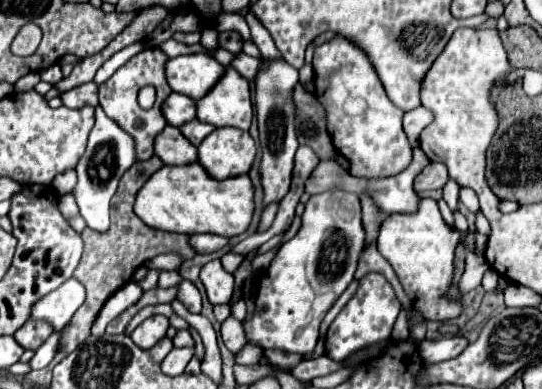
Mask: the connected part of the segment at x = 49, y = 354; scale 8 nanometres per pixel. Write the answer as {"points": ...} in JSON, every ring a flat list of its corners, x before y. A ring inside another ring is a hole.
{"points":[[55,332,55,336,51,336,49,340,45,340,45,344,35,350,35,356,29,360,31,370,45,368,55,358,55,354,57,354,57,340,59,340,59,334]]}

